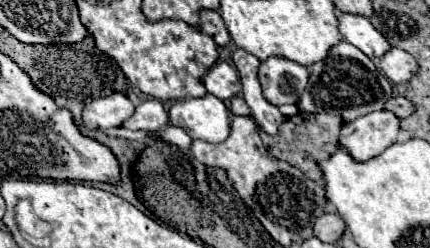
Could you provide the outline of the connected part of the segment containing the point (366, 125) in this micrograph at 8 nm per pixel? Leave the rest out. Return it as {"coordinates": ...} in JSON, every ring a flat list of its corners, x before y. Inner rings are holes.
{"coordinates":[[377,110,341,128,339,142,357,160,369,160,397,142,401,120,391,110]]}

